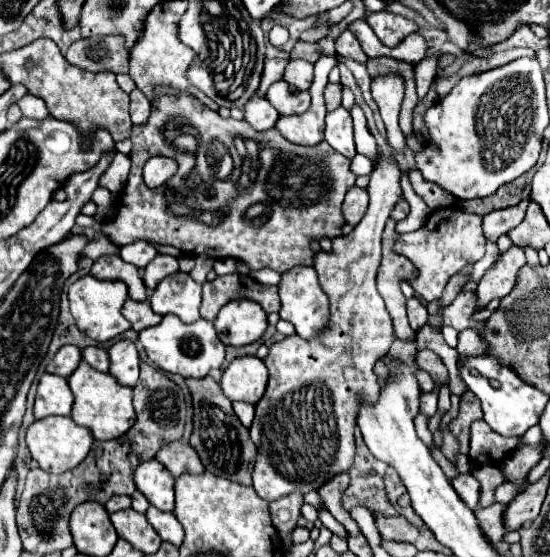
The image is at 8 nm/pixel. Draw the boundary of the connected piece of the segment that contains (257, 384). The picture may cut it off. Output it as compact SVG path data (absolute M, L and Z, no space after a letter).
M240 356L228 364L228 368L222 374L220 386L226 398L242 400L248 404L256 404L268 382L268 370L264 362L256 356Z

